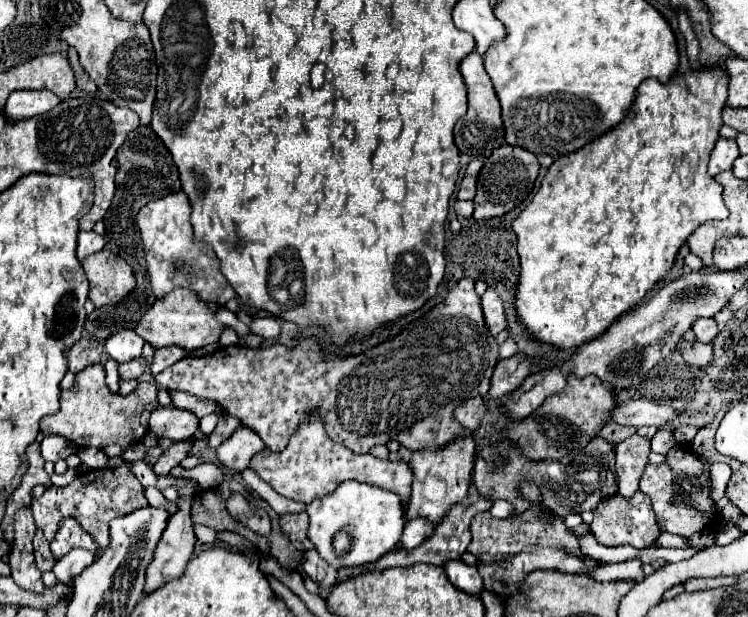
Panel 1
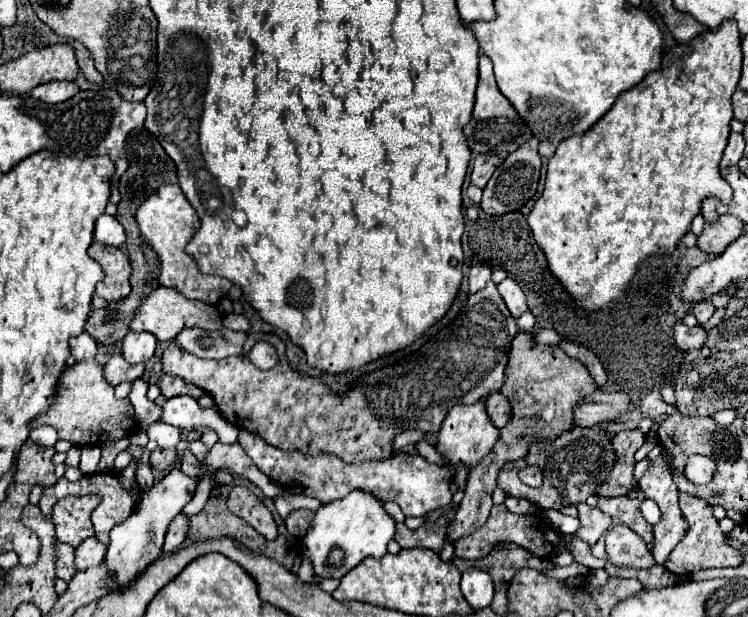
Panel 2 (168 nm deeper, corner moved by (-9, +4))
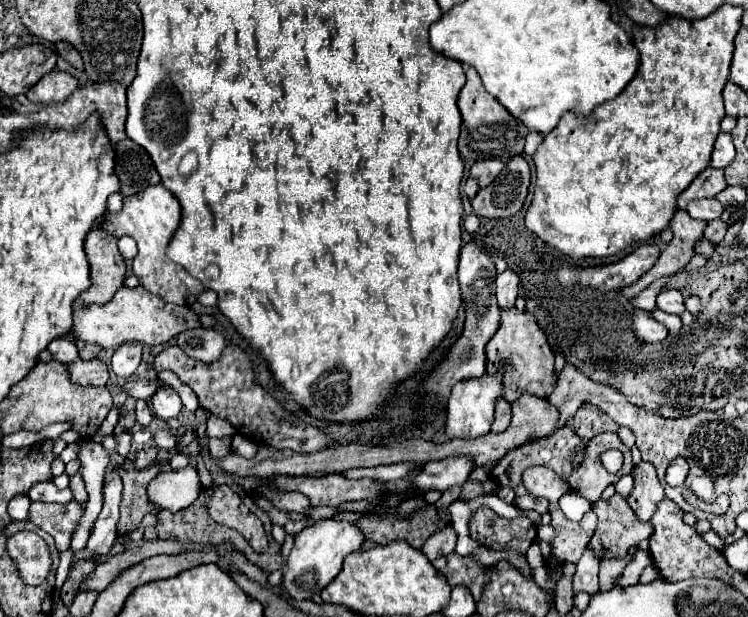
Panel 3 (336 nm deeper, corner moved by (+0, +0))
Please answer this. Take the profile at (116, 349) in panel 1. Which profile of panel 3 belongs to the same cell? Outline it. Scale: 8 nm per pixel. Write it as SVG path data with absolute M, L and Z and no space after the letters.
M127 342L123 346L119 346L113 354L113 360L111 360L111 370L121 376L121 378L127 378L131 374L135 374L137 366L141 364L141 356L143 356L143 350L141 350L141 344L137 342Z

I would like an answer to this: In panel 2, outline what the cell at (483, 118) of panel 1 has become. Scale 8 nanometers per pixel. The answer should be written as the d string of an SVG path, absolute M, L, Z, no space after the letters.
M480 54L480 78L478 78L478 88L476 88L476 104L472 112L472 120L466 124L464 134L468 138L468 146L476 154L496 154L500 158L506 158L514 150L520 148L520 142L528 142L532 138L532 132L520 120L518 112L514 106L508 102L508 98L502 96L502 92L496 86L494 74L492 74L492 62L488 56Z

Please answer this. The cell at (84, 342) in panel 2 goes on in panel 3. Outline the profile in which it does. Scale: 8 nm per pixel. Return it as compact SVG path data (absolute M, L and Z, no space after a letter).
M57 338L53 340L47 350L55 356L57 362L63 362L63 364L71 364L73 360L79 358L79 350L75 348L75 344L69 340L69 338Z

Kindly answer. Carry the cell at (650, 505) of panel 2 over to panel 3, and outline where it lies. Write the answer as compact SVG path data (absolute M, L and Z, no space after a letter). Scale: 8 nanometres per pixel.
M625 474L617 484L615 484L617 492L627 500L631 496L631 490L633 490L633 474Z

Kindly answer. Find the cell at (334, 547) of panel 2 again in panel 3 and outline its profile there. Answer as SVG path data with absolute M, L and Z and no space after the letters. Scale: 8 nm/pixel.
M321 520L315 522L307 528L303 528L295 536L295 546L291 550L291 556L287 560L287 568L283 568L283 586L285 590L295 598L311 598L313 594L321 592L331 580L337 578L341 572L343 560L355 552L361 550L365 544L365 534L355 522L345 522L345 520Z

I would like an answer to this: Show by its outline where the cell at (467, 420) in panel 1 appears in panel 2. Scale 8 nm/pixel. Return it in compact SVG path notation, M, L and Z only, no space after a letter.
M494 392L492 396L486 398L486 410L496 428L504 428L508 420L512 418L512 408L508 404L508 398L504 398L500 392Z

